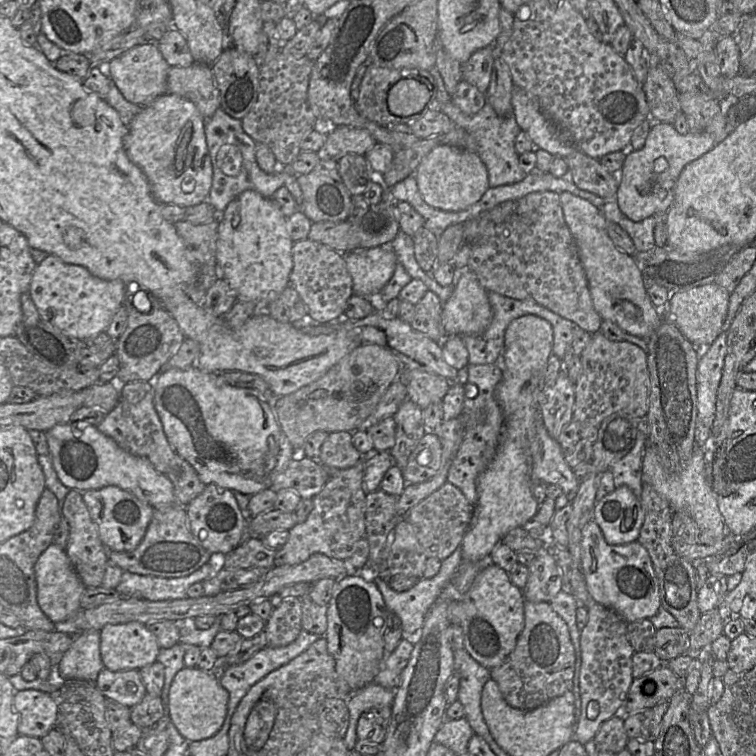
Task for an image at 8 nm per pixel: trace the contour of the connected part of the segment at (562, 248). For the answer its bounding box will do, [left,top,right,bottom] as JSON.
[463,192,602,334]

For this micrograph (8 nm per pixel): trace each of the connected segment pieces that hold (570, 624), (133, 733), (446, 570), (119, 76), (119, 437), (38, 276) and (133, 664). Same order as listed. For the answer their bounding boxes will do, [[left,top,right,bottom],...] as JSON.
[[549,590,581,672],[106,699,143,752],[373,546,462,633],[105,42,170,106],[96,381,175,474],[29,255,126,341],[100,623,159,671]]

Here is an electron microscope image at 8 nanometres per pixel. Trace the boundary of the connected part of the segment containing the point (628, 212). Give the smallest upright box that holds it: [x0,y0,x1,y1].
[615,122,715,222]

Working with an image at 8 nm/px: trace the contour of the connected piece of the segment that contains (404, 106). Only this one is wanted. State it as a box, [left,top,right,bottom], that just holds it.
[387,78,430,117]

